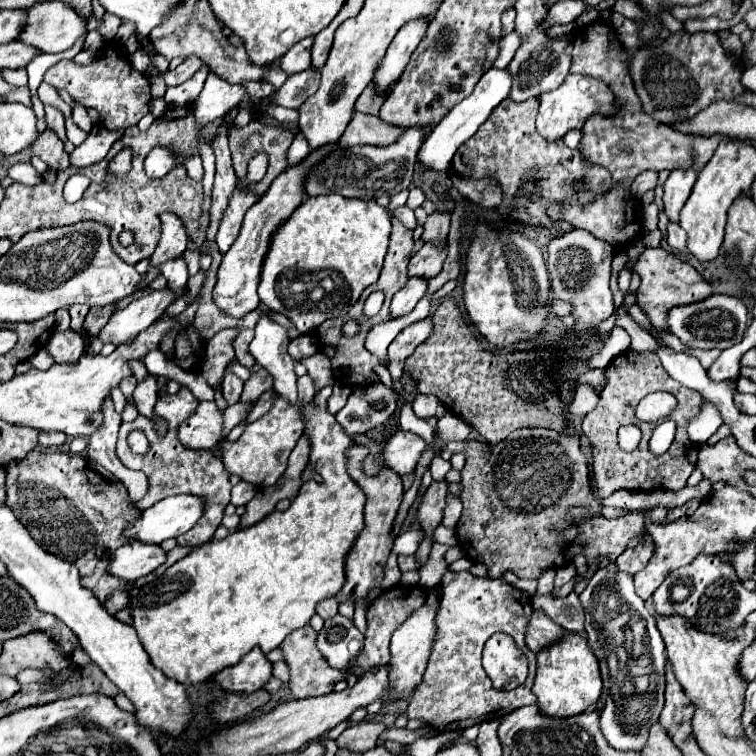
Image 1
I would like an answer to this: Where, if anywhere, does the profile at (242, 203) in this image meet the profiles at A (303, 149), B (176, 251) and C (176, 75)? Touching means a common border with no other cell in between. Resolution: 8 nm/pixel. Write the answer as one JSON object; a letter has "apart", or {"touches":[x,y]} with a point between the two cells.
{"A":"apart","B":"apart","C":"apart"}

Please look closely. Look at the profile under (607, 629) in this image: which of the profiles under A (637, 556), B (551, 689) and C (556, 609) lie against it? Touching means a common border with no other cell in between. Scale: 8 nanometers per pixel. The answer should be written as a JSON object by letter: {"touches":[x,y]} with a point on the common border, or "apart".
{"A":{"touches":[622,570]},"B":{"touches":[597,663]},"C":{"touches":[584,613]}}

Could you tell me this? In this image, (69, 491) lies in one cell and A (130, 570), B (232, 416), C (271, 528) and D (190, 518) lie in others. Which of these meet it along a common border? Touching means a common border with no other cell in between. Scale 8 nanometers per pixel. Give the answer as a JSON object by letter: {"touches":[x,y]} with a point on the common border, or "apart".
{"A":{"touches":[110,561]},"B":"apart","C":{"touches":[136,595]},"D":{"touches":[129,526]}}

